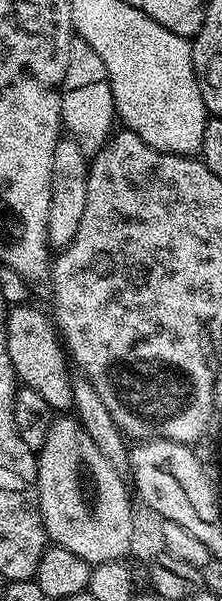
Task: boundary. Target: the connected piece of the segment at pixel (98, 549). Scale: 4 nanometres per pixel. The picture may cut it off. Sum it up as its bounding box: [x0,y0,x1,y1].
[37,415,135,566]

